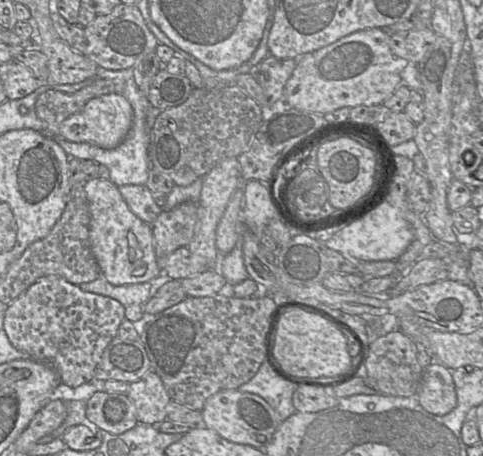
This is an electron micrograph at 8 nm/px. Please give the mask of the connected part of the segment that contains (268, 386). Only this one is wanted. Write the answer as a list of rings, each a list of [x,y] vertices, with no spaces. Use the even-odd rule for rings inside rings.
[[[264,361],[257,373],[238,390],[263,398],[278,413],[283,422],[297,412],[292,403],[292,395],[297,388],[295,384],[278,376]]]

